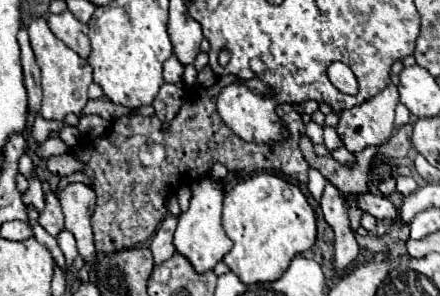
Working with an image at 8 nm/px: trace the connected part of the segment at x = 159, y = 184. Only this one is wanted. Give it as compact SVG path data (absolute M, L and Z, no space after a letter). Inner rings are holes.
M220 76L214 86L206 90L198 88L194 96L188 96L168 128L162 126L158 116L122 116L114 120L114 126L106 136L94 138L88 146L72 148L72 154L84 162L84 174L94 182L90 188L96 192L96 210L92 214L92 228L96 250L104 254L134 248L152 238L158 224L168 216L166 198L180 186L190 186L202 178L208 178L214 162L222 162L230 172L238 176L252 176L258 172L282 172L284 176L308 182L308 164L298 148L300 136L306 132L300 114L290 106L278 106L278 116L290 128L290 136L274 146L252 144L238 136L222 134L222 120L216 112L216 96L230 82L230 76ZM144 144L162 144L166 158L160 166L144 166L140 162L140 148Z

